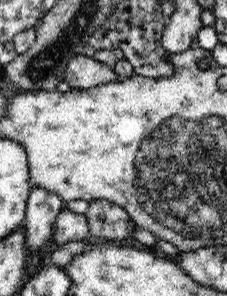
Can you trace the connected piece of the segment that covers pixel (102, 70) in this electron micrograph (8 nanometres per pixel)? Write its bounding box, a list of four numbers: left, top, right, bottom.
[64,54,121,90]

